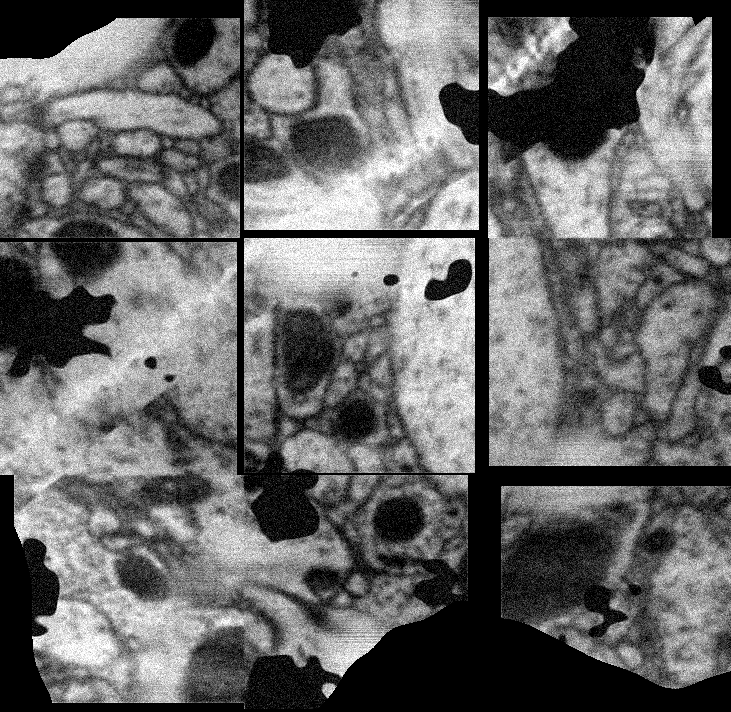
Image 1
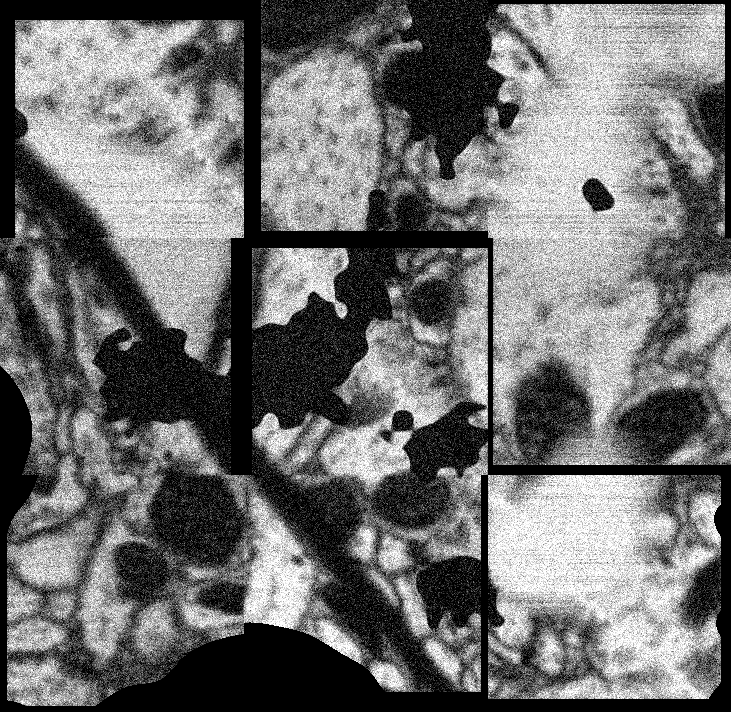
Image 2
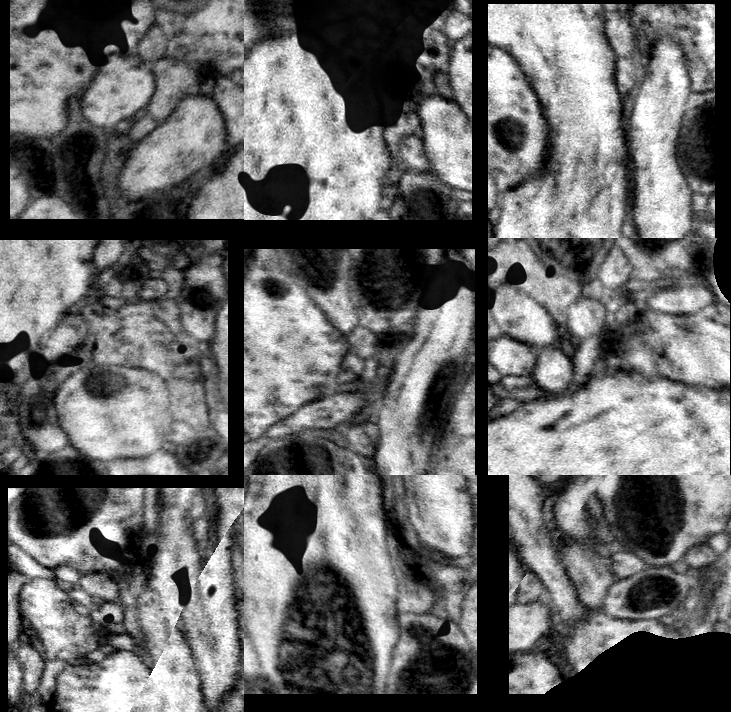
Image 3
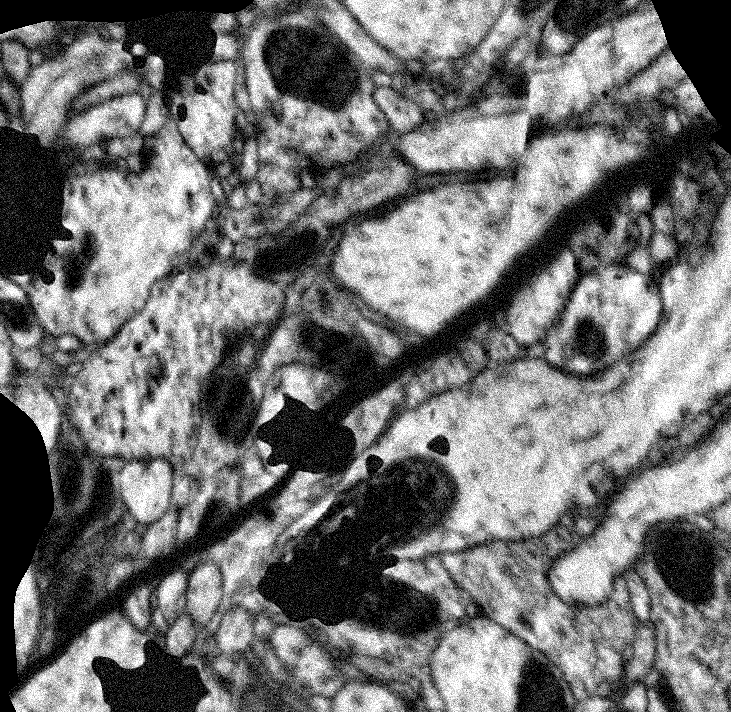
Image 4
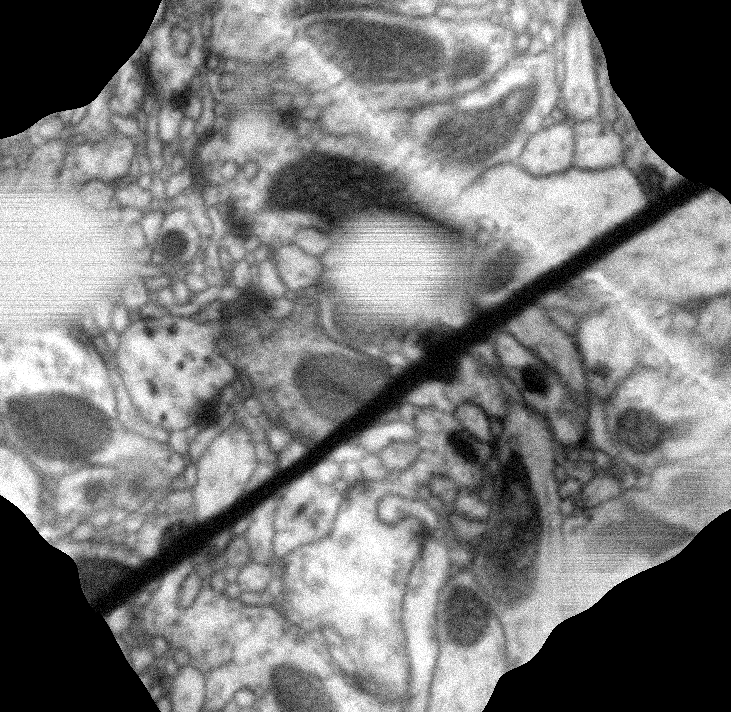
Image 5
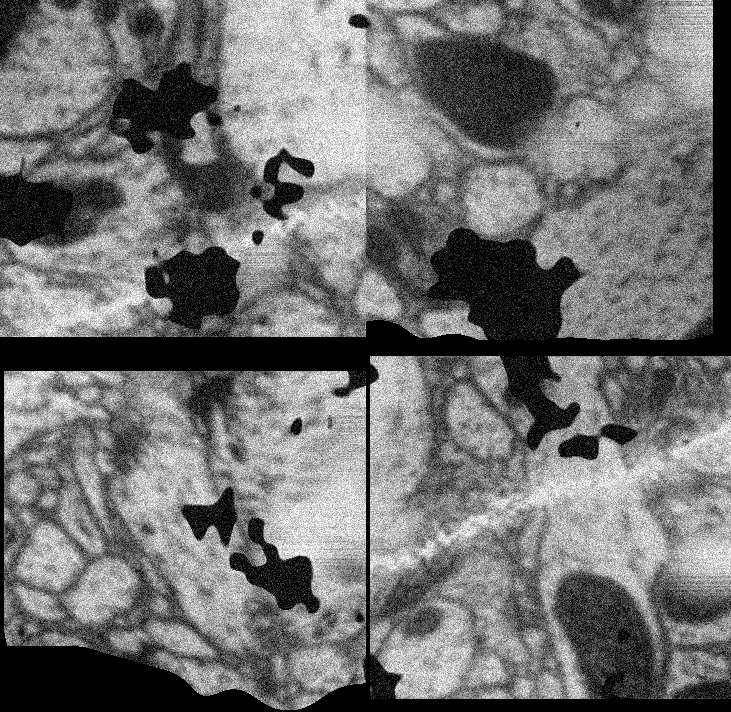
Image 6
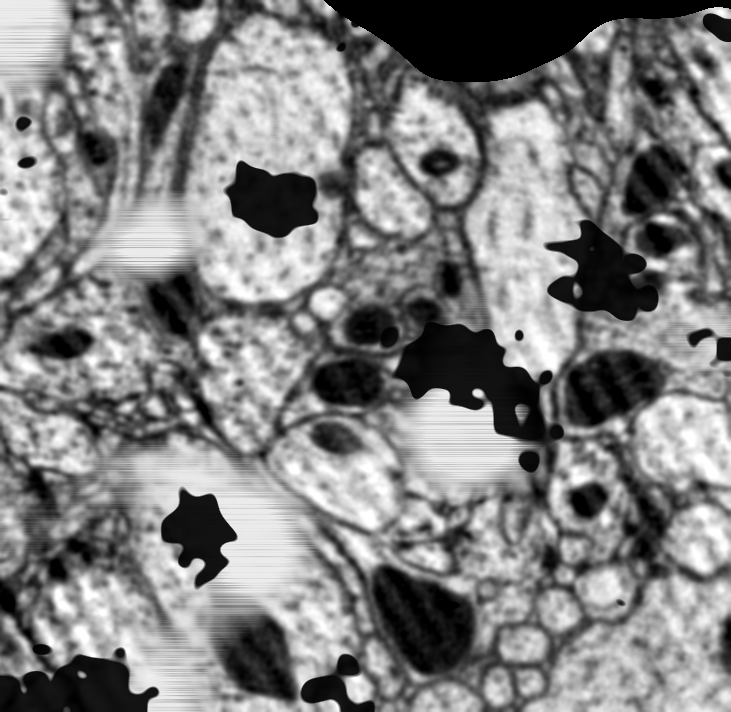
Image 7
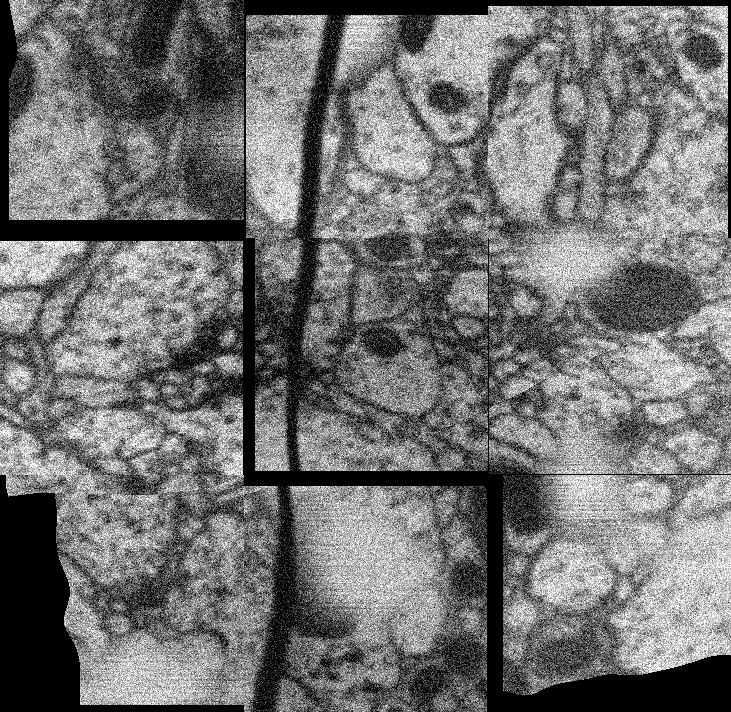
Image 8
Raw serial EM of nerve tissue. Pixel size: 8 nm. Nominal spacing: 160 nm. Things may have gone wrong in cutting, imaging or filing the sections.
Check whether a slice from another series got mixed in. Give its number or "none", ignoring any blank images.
5

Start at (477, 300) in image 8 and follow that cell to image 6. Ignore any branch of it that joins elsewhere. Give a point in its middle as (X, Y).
(528, 544)

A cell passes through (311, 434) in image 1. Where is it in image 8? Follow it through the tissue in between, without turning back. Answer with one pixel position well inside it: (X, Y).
(390, 142)

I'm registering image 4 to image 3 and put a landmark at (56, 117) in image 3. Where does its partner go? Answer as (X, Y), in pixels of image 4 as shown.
(116, 427)

